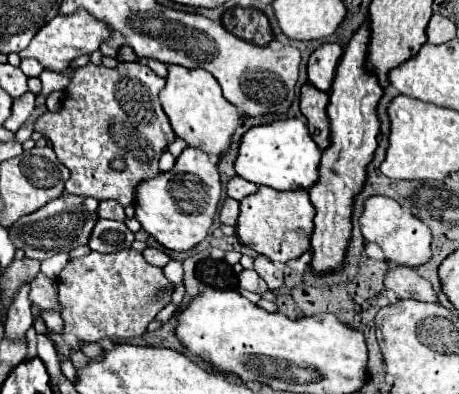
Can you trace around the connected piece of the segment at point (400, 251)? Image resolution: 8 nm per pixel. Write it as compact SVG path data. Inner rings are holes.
M372 195L364 201L364 211L358 221L364 241L376 243L388 261L396 265L418 267L420 263L426 263L430 259L430 229L410 211L404 211L398 201L382 195Z

